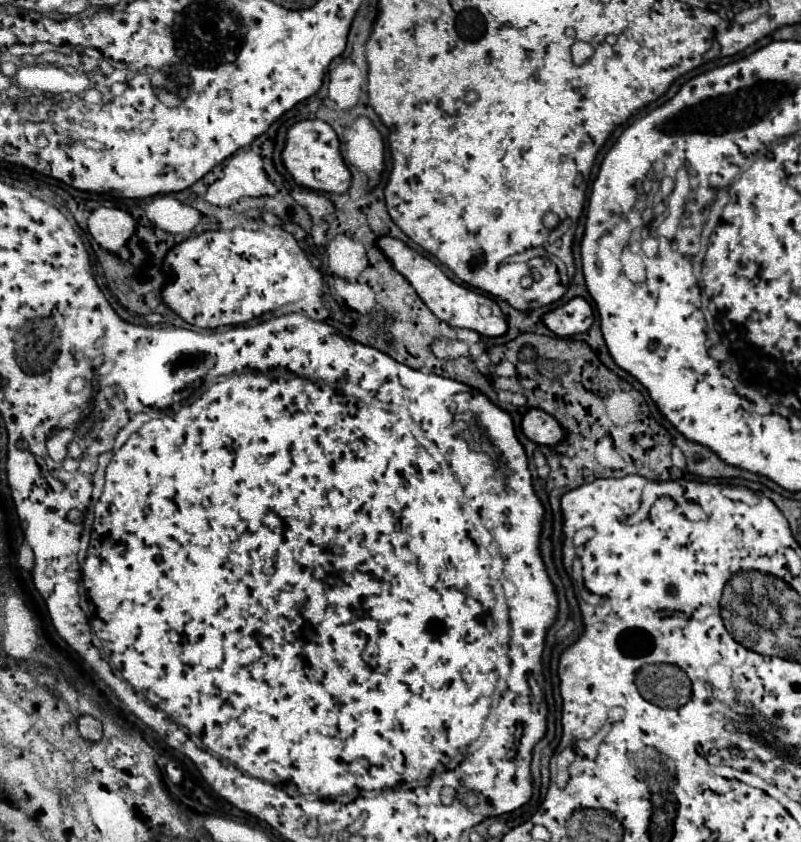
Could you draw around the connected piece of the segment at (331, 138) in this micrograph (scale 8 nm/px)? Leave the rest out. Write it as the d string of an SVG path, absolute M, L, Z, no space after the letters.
M302 120L288 128L282 160L298 186L314 190L314 192L342 194L350 188L350 172L340 156L338 146L340 146L338 136L330 124L322 120Z

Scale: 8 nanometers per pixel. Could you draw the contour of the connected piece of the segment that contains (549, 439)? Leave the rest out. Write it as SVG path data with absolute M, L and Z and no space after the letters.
M530 408L522 416L520 430L528 440L536 444L546 444L546 446L554 446L562 442L562 438L566 438L566 434L562 434L562 426L550 414L538 408Z

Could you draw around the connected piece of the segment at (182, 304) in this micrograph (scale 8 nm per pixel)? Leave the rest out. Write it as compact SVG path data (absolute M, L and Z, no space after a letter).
M256 230L202 232L174 246L166 264L172 268L172 278L162 290L164 302L198 328L248 322L276 306L300 300L304 292L304 278L288 250L278 238Z

